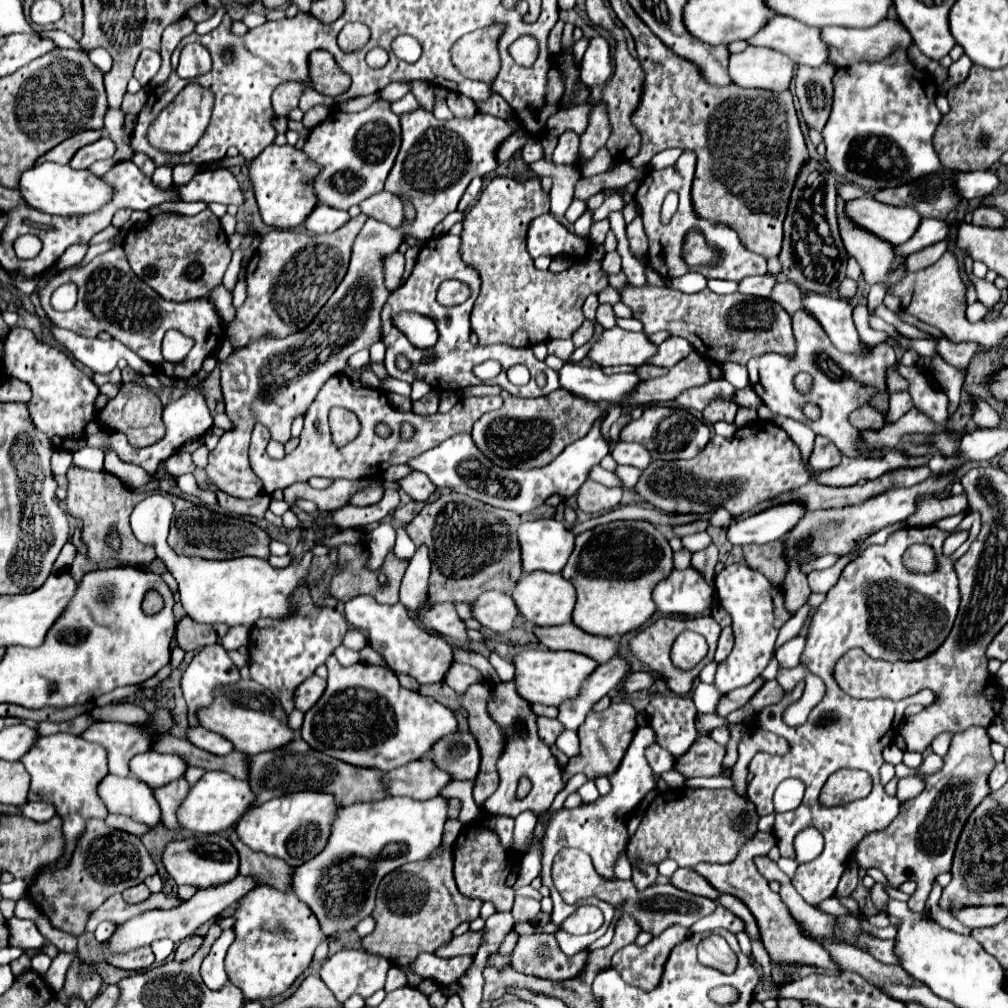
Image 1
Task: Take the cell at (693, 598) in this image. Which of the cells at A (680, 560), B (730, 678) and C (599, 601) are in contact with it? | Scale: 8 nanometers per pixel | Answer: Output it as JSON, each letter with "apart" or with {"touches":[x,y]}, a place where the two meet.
{"A":{"touches":[683,569]},"B":{"touches":[716,594]},"C":{"touches":[655,585]}}

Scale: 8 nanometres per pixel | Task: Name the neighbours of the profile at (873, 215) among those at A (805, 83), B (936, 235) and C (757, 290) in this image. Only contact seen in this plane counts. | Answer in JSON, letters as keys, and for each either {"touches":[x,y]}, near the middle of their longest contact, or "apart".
{"A":"apart","B":{"touches":[910,236]},"C":"apart"}

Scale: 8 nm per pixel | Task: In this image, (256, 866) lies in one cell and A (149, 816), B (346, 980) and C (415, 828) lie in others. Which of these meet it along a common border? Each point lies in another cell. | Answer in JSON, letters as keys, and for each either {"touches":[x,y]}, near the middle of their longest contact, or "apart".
{"A":"apart","B":"apart","C":{"touches":[291,880]}}

